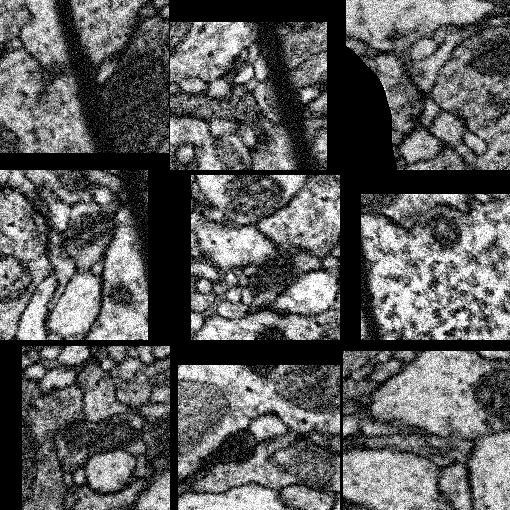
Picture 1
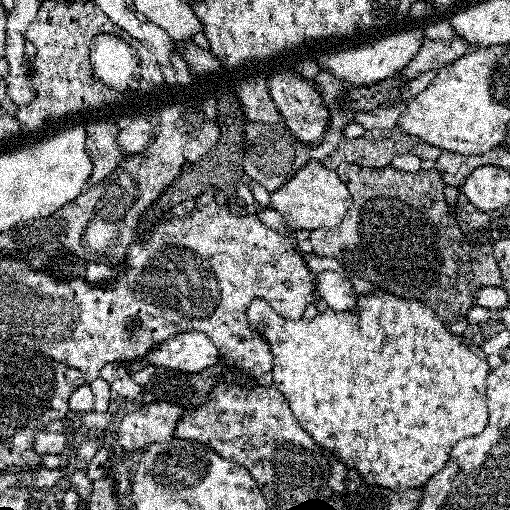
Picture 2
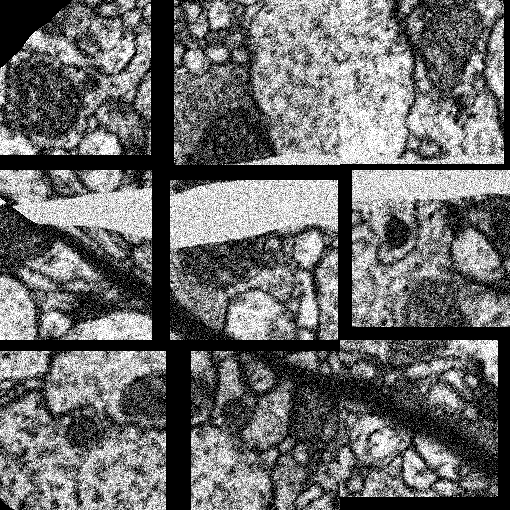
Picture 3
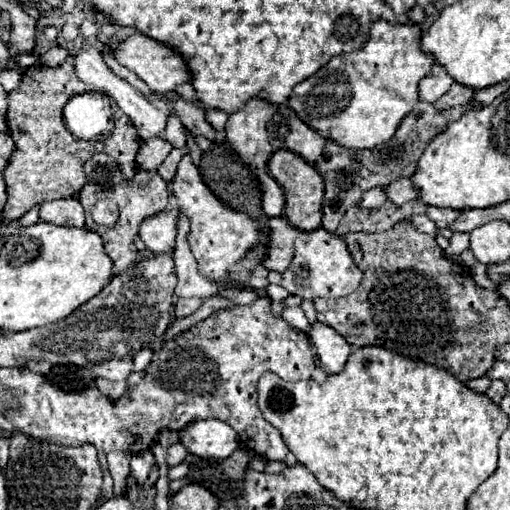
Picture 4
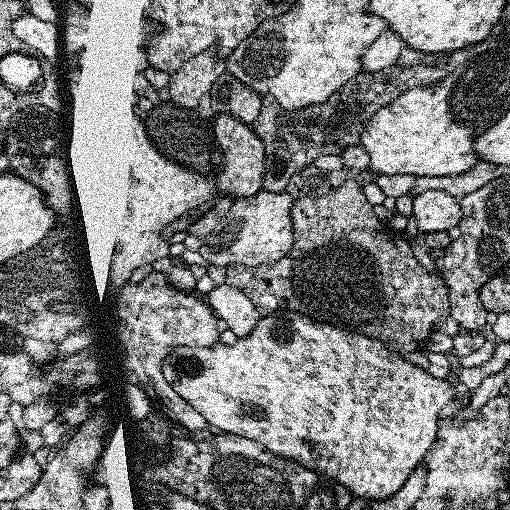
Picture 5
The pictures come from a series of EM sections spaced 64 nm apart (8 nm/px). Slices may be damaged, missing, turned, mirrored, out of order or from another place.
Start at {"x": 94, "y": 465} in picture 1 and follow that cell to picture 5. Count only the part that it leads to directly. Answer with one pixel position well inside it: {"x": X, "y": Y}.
{"x": 436, "y": 211}

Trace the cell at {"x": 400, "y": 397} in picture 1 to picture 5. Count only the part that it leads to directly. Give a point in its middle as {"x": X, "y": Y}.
{"x": 431, "y": 131}

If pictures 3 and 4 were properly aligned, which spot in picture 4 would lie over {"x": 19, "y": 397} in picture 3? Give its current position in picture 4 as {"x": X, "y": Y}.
{"x": 417, "y": 13}

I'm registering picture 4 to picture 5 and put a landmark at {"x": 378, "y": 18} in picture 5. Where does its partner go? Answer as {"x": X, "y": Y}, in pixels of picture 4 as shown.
{"x": 436, "y": 47}

